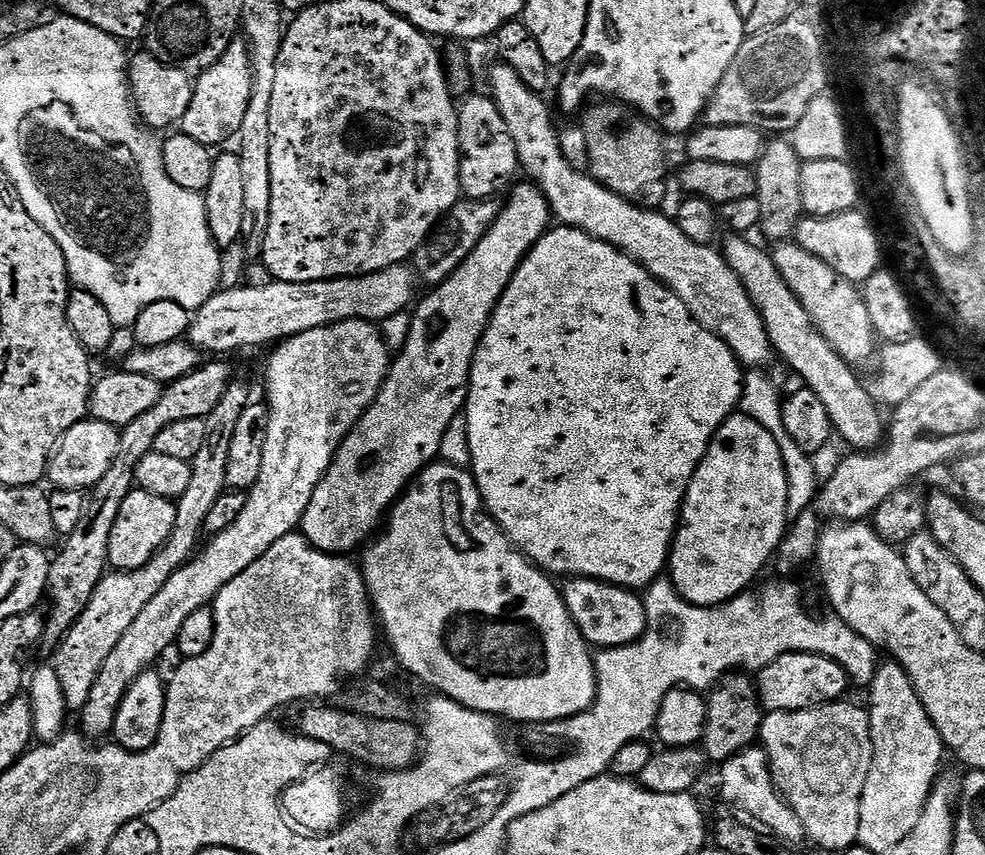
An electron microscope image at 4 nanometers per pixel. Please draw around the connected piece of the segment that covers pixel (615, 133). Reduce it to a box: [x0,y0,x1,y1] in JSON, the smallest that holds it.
[582,102,668,209]

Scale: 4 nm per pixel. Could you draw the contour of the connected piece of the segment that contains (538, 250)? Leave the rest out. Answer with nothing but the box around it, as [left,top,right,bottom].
[466,226,745,590]

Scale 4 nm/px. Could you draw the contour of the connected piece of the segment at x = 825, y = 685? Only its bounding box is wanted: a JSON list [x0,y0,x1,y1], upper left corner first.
[758,652,850,712]

